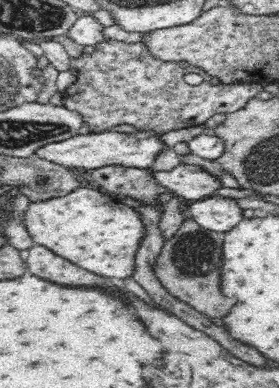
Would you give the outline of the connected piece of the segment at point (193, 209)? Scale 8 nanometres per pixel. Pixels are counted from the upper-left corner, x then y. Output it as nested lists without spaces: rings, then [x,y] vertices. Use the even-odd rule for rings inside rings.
[[[210,196],[189,206],[192,218],[211,231],[231,231],[244,220],[243,210],[233,198]]]

